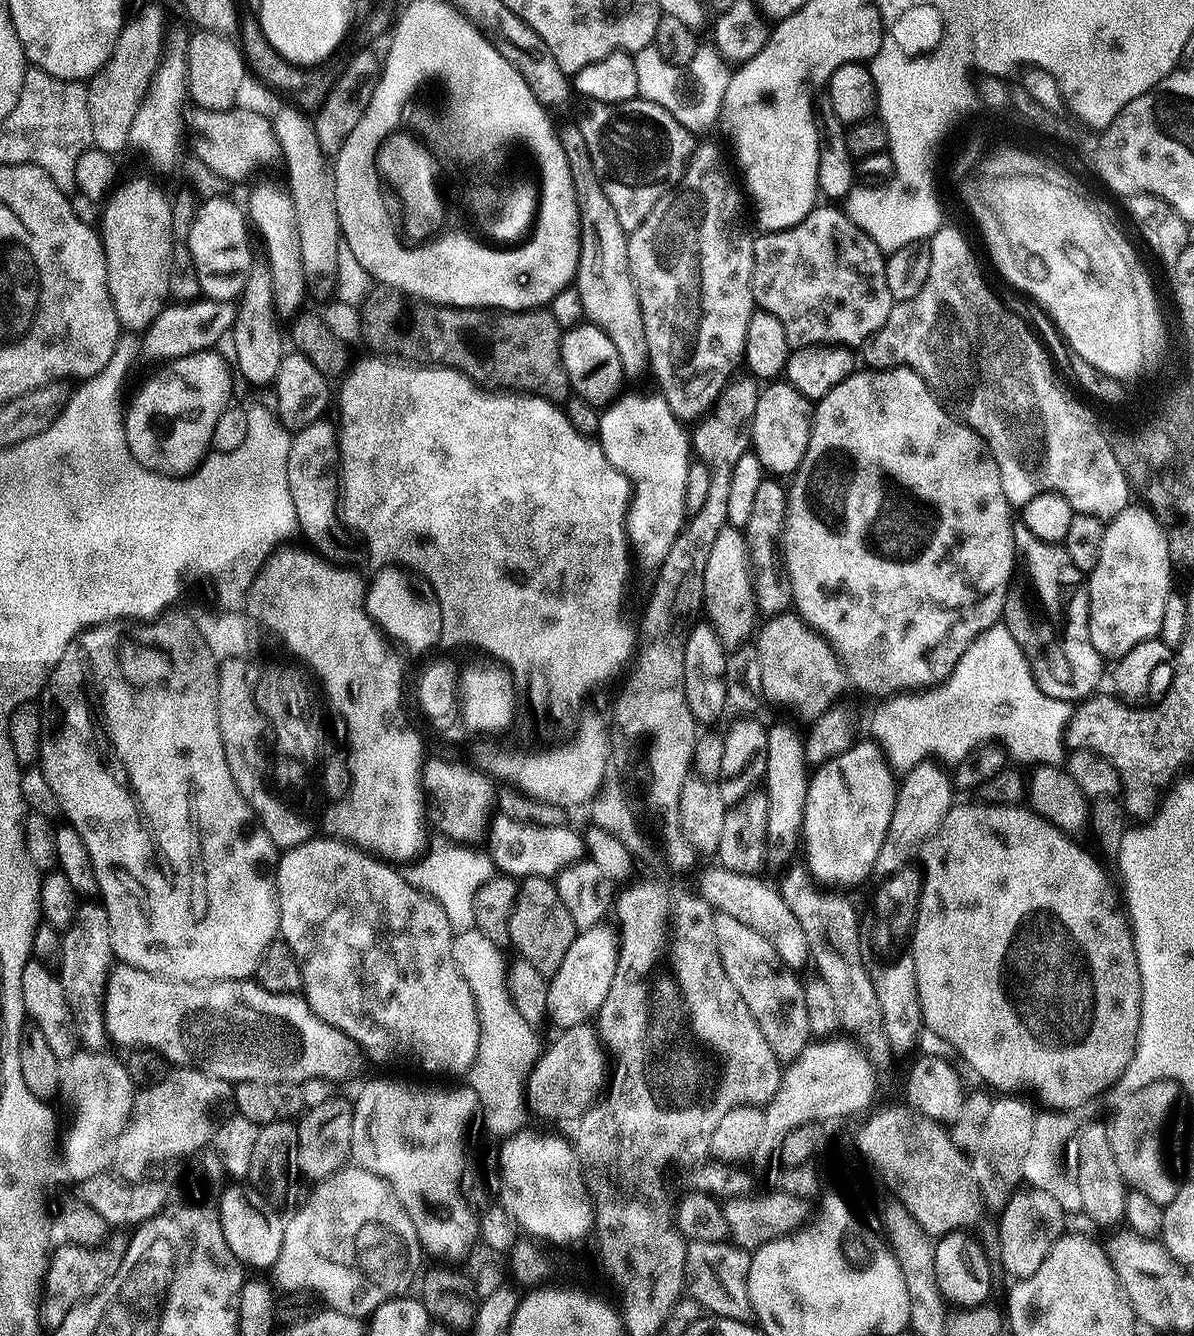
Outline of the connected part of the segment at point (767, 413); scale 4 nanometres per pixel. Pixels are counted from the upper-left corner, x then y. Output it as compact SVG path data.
M768 382L760 388L758 406L752 419L750 448L756 453L758 462L762 462L765 473L776 478L788 478L795 473L808 449L812 413L809 401L787 382Z

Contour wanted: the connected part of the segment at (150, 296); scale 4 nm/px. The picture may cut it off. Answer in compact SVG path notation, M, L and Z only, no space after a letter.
M148 176L117 183L103 201L98 221L106 254L106 282L121 329L143 333L169 303L172 265L172 201Z

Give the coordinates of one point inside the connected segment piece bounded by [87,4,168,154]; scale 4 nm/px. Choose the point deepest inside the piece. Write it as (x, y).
(117, 91)

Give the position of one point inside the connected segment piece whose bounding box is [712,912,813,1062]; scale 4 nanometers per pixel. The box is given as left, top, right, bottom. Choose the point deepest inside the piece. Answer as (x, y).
(775, 997)

